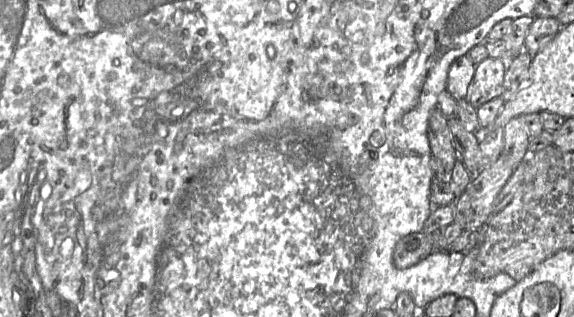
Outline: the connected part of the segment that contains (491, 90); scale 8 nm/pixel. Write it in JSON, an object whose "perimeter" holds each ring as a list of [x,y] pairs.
{"perimeter":[[[490,57],[476,65],[466,96],[467,101],[478,108],[494,98],[501,97],[506,68],[507,61]]]}

